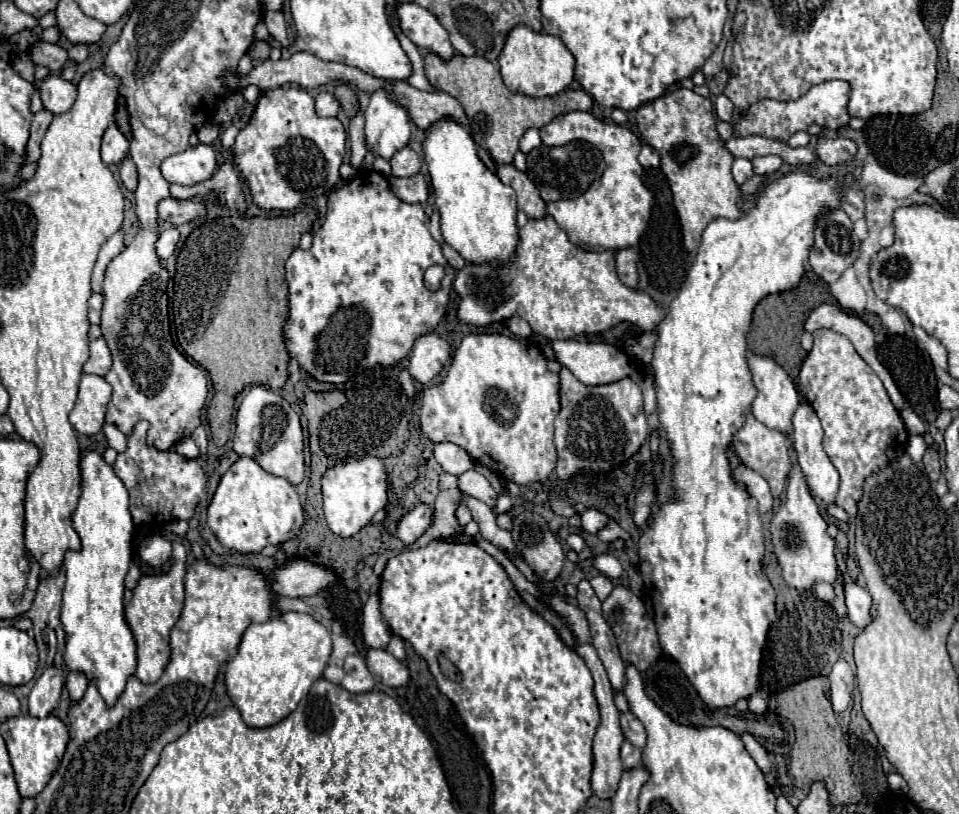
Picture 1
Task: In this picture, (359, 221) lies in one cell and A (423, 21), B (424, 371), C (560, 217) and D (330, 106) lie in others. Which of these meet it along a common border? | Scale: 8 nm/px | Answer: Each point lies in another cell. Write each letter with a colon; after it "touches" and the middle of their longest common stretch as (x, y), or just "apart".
A: apart
B: touches (416, 339)
C: apart
D: apart

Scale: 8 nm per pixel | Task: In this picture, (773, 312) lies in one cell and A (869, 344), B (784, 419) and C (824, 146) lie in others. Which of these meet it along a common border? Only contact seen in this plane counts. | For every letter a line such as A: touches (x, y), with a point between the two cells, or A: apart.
A: touches (816, 307)
B: touches (776, 363)
C: apart

